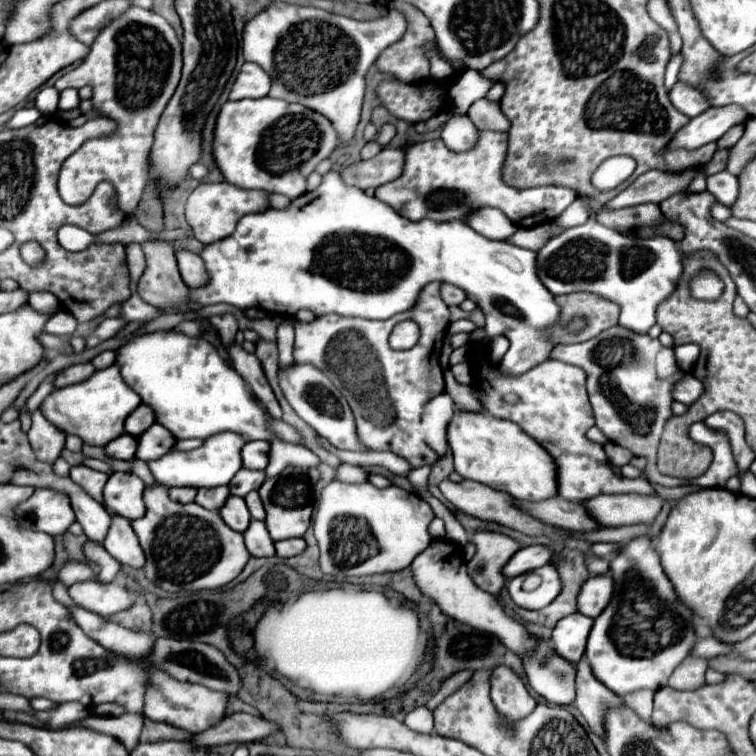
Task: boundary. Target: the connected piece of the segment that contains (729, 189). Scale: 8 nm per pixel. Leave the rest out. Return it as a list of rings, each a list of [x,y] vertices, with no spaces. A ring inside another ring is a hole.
[[[720,171],[706,179],[706,189],[716,197],[718,203],[730,207],[738,197],[738,177],[728,171]]]

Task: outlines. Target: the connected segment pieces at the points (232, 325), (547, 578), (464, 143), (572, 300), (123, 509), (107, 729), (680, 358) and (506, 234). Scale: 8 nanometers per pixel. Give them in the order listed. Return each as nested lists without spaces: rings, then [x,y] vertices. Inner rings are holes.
[[[216,315],[210,319],[210,325],[218,331],[220,339],[222,339],[222,345],[228,347],[228,343],[234,343],[236,339],[236,333],[238,333],[238,323],[232,315]]]
[[[544,565],[536,571],[540,575],[540,585],[532,591],[524,591],[522,589],[522,583],[524,583],[524,577],[526,575],[518,575],[514,579],[508,581],[508,591],[510,591],[510,597],[512,601],[522,607],[522,609],[542,609],[546,607],[548,603],[554,601],[554,597],[560,593],[560,577],[558,577],[558,571],[556,567],[552,565]]]
[[[452,115],[442,127],[442,139],[452,151],[464,151],[476,141],[476,127],[468,115]]]
[[[570,293],[570,295],[556,297],[556,303],[560,305],[560,323],[566,323],[572,315],[588,317],[588,329],[584,333],[580,333],[580,335],[552,333],[552,339],[556,343],[588,341],[588,339],[596,337],[598,333],[602,333],[608,327],[614,327],[618,323],[620,307],[616,307],[616,303],[608,303],[606,299],[600,299],[598,295]]]
[[[112,473],[104,485],[104,507],[128,521],[144,515],[144,483],[134,473]]]
[[[124,713],[120,717],[98,717],[98,715],[90,715],[86,719],[80,719],[78,723],[82,723],[88,729],[112,735],[128,751],[132,751],[138,745],[138,737],[140,737],[140,729],[142,729],[144,717],[138,715],[138,713]]]
[[[694,343],[674,347],[676,363],[678,363],[678,367],[680,367],[684,373],[692,371],[692,367],[694,367],[694,363],[696,363],[696,359],[698,359],[698,353],[700,353],[700,347],[694,345]]]
[[[478,209],[466,219],[466,223],[492,241],[506,241],[518,231],[518,227],[496,209]]]

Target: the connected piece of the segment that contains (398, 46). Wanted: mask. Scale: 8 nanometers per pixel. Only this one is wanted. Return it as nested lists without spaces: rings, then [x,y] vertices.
[[[412,5],[404,7],[408,29],[404,37],[392,43],[376,61],[376,69],[382,73],[392,73],[408,83],[418,83],[428,79],[428,59],[424,57],[424,43],[434,41],[434,31],[430,21]]]

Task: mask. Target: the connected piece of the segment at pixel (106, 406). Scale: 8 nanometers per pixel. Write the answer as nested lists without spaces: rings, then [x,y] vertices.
[[[110,365],[108,369],[96,371],[90,379],[64,387],[54,389],[42,403],[40,411],[42,415],[58,429],[62,429],[66,435],[76,435],[88,445],[100,445],[104,447],[108,441],[120,437],[124,433],[124,419],[140,405],[140,397],[124,383],[120,377],[120,371],[116,365]]]

